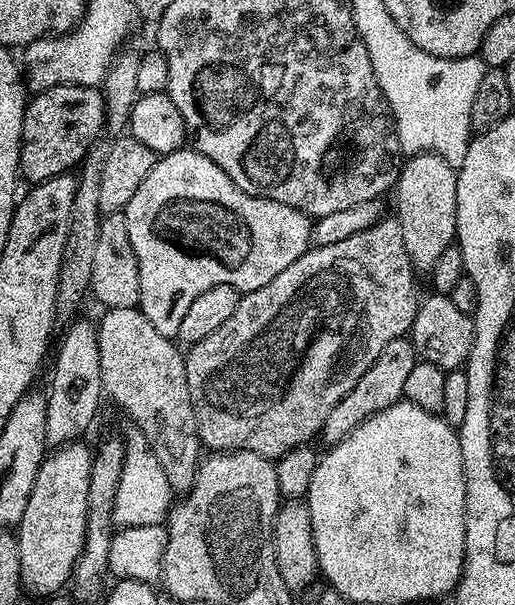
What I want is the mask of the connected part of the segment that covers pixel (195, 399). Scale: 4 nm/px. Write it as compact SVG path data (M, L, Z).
M383 219L372 227L360 231L356 235L348 235L348 239L340 239L340 243L331 245L320 245L307 249L300 259L296 259L272 283L260 287L251 293L241 294L238 298L236 311L232 311L232 319L227 319L208 335L208 339L200 339L200 343L189 346L185 354L186 374L188 375L188 391L190 392L190 402L194 408L194 418L198 424L198 439L203 446L207 445L207 450L220 453L238 453L248 451L261 457L277 459L286 452L292 451L298 445L313 442L313 437L319 436L322 424L328 419L332 407L356 387L360 375L372 367L376 355L392 343L392 339L406 337L410 332L414 316L420 304L419 294L414 294L414 276L416 270L410 264L410 256L404 247L404 235L400 231L397 220Z

